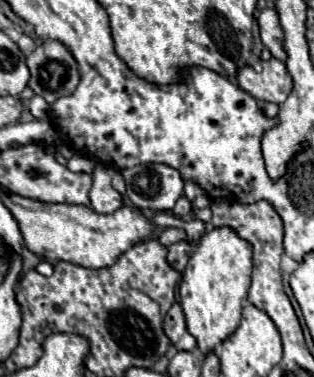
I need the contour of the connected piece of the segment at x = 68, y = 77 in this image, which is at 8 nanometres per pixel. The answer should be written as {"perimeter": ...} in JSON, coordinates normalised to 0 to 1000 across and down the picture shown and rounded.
{"perimeter":[[[143,106],[86,154],[99,191],[92,233],[169,276],[182,260],[226,255],[252,223],[245,159],[188,106]]]}

